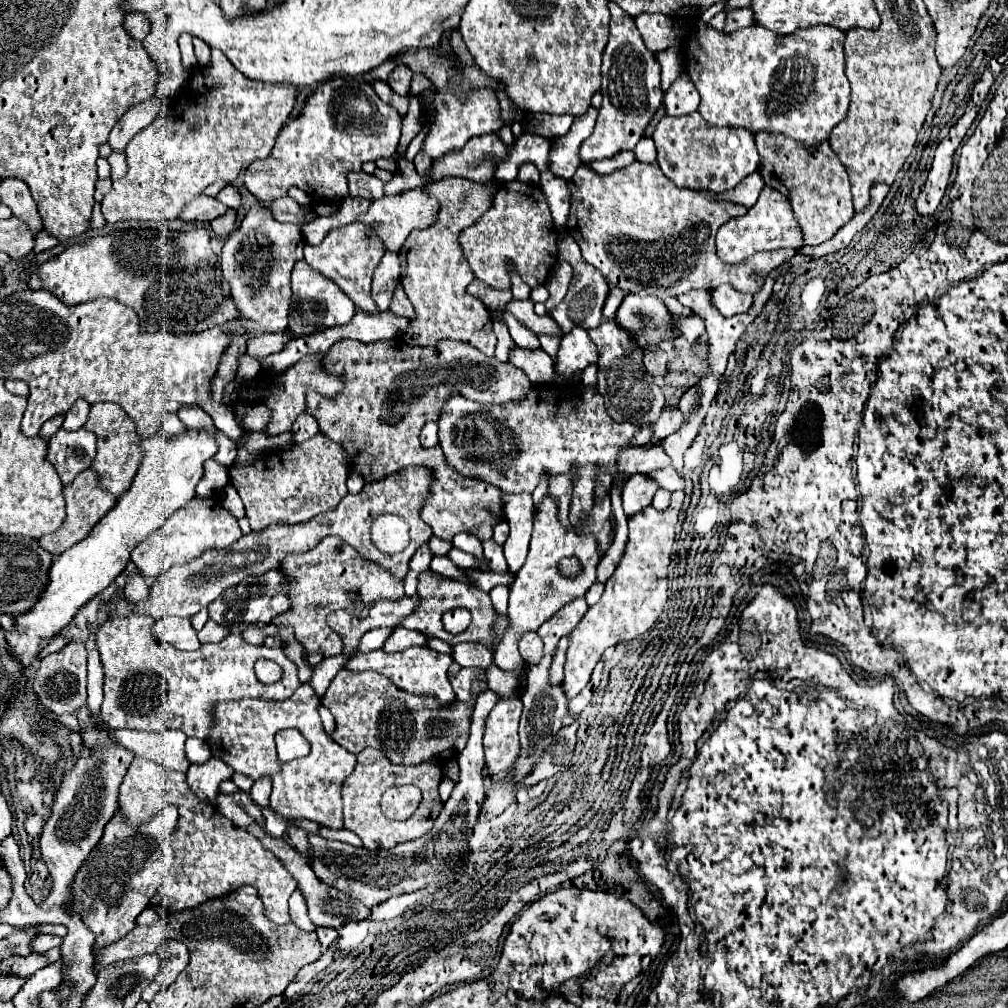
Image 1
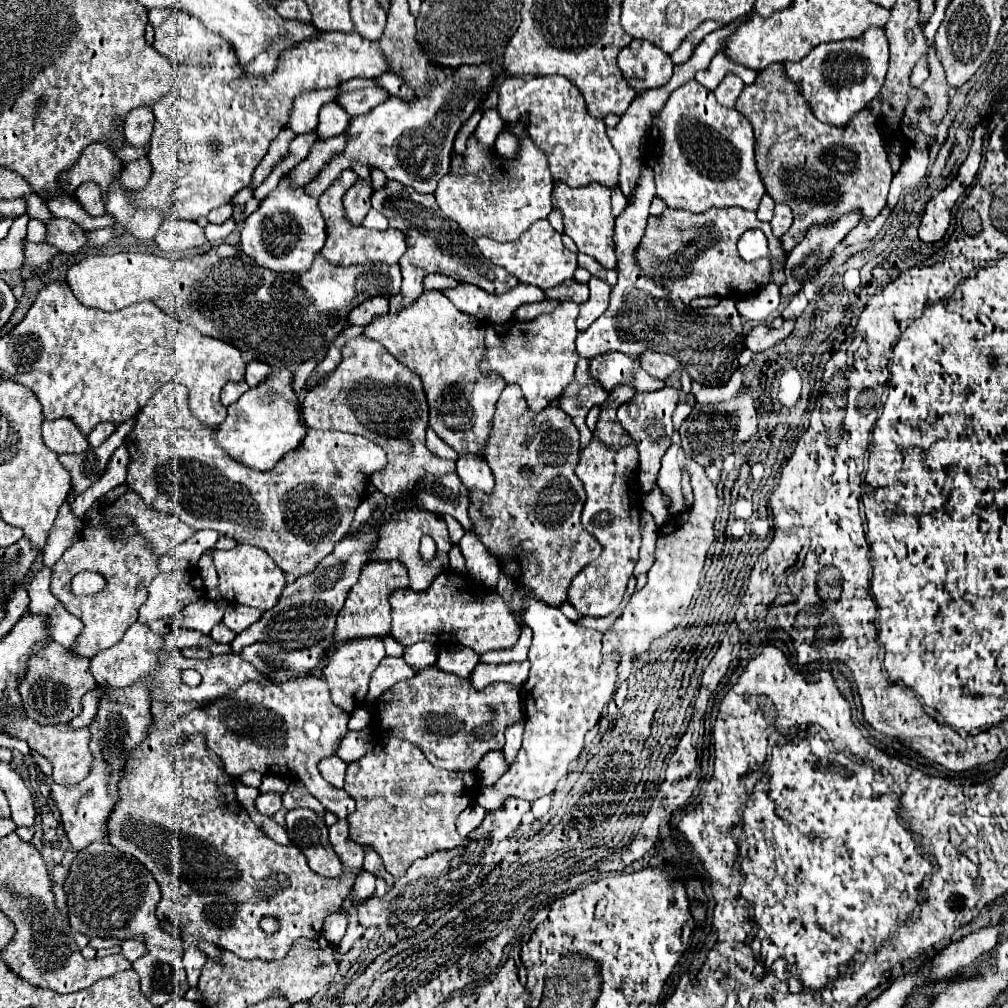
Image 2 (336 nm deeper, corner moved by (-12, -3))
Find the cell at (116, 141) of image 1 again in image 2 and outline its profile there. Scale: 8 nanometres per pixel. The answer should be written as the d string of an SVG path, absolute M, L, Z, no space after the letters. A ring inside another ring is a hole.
M148 106L130 110L124 120L126 142L132 146L146 146L150 142L152 128L154 128L154 116Z

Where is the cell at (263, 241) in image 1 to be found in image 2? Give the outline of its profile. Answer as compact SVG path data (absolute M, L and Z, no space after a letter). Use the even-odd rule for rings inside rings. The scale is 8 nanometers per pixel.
M282 178L278 188L272 190L266 196L266 200L262 200L258 210L246 218L240 244L242 244L242 252L246 256L254 258L264 268L270 268L274 272L304 272L306 268L310 268L314 256L320 252L324 242L326 242L326 224L324 224L324 218L322 218L320 208L318 208L318 198L312 198L304 190L304 186L288 184L286 178Z

